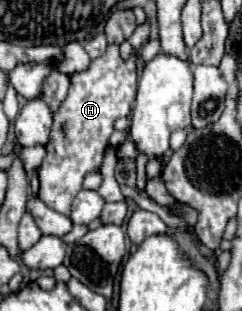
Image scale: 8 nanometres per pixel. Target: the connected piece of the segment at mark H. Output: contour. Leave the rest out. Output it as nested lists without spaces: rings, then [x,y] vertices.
[[[108,45],[104,57],[92,59],[88,71],[72,75],[72,87],[68,91],[68,97],[54,115],[54,125],[50,133],[52,141],[46,145],[48,155],[44,157],[44,163],[38,171],[38,197],[50,209],[56,209],[56,213],[70,215],[72,199],[82,189],[84,175],[90,171],[98,171],[102,165],[108,137],[114,131],[114,121],[118,117],[130,115],[136,97],[138,65],[140,57],[136,61],[136,53],[132,53],[132,57],[124,61],[120,57],[118,45]]]

